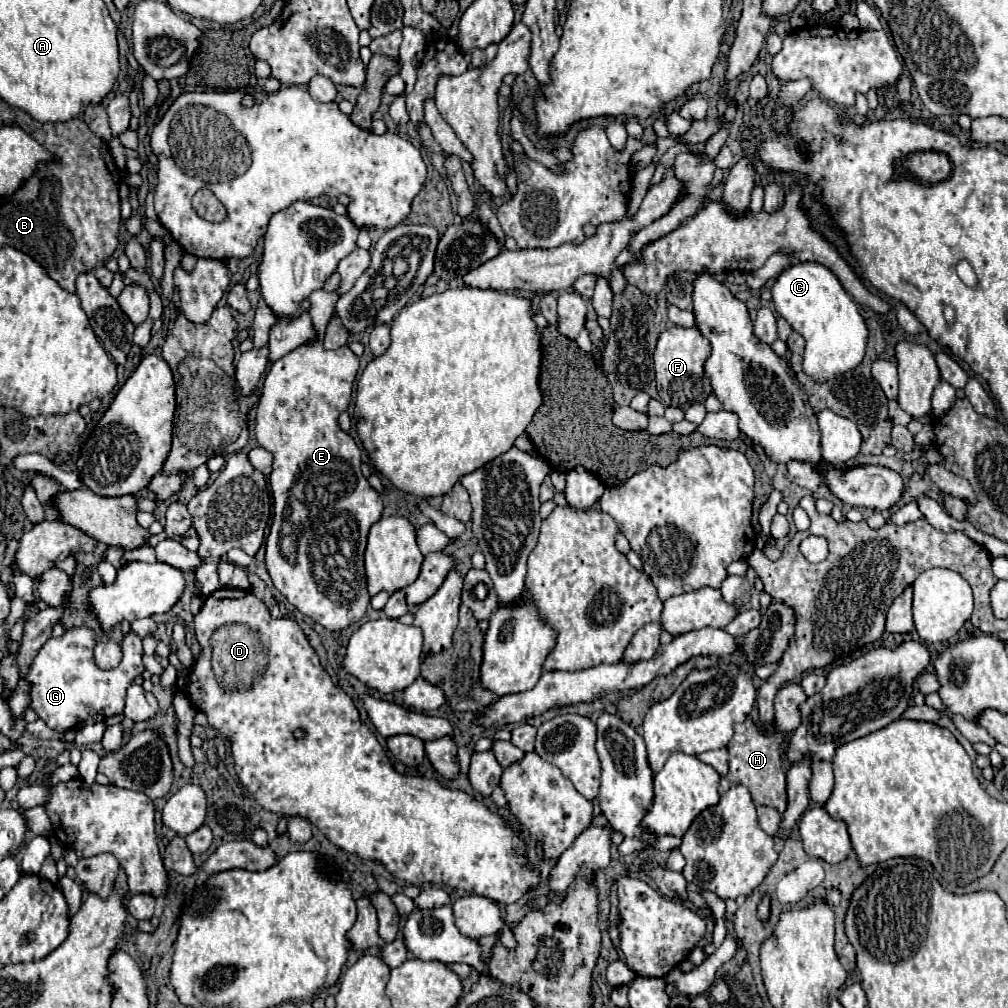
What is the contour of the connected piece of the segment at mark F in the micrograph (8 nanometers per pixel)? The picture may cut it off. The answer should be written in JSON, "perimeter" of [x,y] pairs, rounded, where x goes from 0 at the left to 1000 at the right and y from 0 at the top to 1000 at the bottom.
{"perimeter":[[[667,324],[661,326],[651,342],[649,348],[649,368],[651,368],[651,380],[653,380],[653,392],[659,398],[659,402],[683,406],[687,400],[698,400],[702,392],[706,390],[704,376],[698,370],[698,358],[704,352],[704,338],[694,330],[694,326],[688,324]]]}

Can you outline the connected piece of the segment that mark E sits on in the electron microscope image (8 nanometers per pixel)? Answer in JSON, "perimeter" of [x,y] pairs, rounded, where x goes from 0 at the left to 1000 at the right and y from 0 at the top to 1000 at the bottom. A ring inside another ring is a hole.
{"perimeter":[[[353,245],[353,247],[351,247],[345,255],[341,255],[341,257],[337,259],[337,263],[335,263],[335,271],[339,273],[337,289],[335,289],[333,293],[325,293],[323,289],[312,289],[312,291],[308,293],[310,305],[308,305],[306,311],[308,311],[308,314],[310,314],[310,324],[312,324],[312,328],[313,328],[313,336],[308,338],[308,340],[304,340],[304,342],[294,344],[292,348],[288,348],[288,350],[282,352],[280,356],[272,358],[272,364],[266,368],[264,378],[262,378],[262,384],[260,384],[260,392],[258,392],[258,398],[256,398],[256,410],[254,410],[254,424],[252,424],[252,432],[254,432],[256,439],[258,439],[264,447],[268,447],[268,449],[272,451],[270,469],[266,471],[268,483],[270,483],[270,495],[272,495],[272,515],[270,515],[270,521],[268,521],[268,529],[266,529],[266,533],[264,533],[264,553],[262,553],[264,564],[266,564],[266,568],[268,568],[268,572],[270,572],[272,582],[274,582],[274,584],[276,584],[276,586],[278,586],[296,606],[300,606],[302,610],[310,612],[313,618],[321,620],[321,622],[327,624],[327,626],[337,626],[337,624],[345,622],[347,618],[357,616],[357,614],[361,612],[361,608],[363,608],[363,602],[367,600],[367,590],[365,590],[365,584],[363,584],[363,570],[361,570],[361,545],[363,545],[365,525],[367,525],[369,519],[373,519],[373,517],[377,515],[377,511],[379,511],[379,497],[377,497],[377,491],[375,491],[375,489],[365,481],[365,477],[359,473],[359,467],[357,467],[357,445],[355,445],[355,441],[351,439],[351,436],[335,424],[335,412],[337,412],[339,408],[343,408],[343,404],[345,404],[345,400],[347,400],[349,380],[351,380],[353,368],[355,368],[355,352],[351,352],[351,350],[347,348],[345,342],[335,344],[335,346],[321,346],[321,342],[319,342],[319,338],[321,338],[321,328],[323,328],[323,322],[325,322],[325,318],[327,318],[327,314],[329,314],[333,297],[353,281],[353,277],[365,267],[365,261],[367,261],[367,251],[361,249],[361,247],[357,247],[357,245]],[[298,398],[304,400],[302,408],[296,408],[296,400],[298,400]]]}

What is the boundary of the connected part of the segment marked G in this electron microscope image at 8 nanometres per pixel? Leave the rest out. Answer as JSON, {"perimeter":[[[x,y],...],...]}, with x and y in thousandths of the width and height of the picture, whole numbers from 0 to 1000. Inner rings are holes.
{"perimeter":[[[87,622],[69,624],[62,632],[50,632],[38,646],[28,676],[32,678],[32,703],[54,725],[77,725],[85,717],[97,717],[123,705],[123,691],[129,678],[143,668],[141,638],[137,630],[129,628],[121,636],[119,662],[99,666],[93,658],[95,630]]]}

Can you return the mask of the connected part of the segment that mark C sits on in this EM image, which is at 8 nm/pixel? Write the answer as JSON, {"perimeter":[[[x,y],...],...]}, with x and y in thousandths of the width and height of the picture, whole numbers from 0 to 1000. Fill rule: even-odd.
{"perimeter":[[[806,259],[780,265],[766,285],[766,301],[768,309],[800,336],[796,362],[804,376],[817,380],[829,372],[845,368],[857,356],[861,338],[859,320],[851,311],[847,297],[837,289],[835,281],[821,265]]]}

